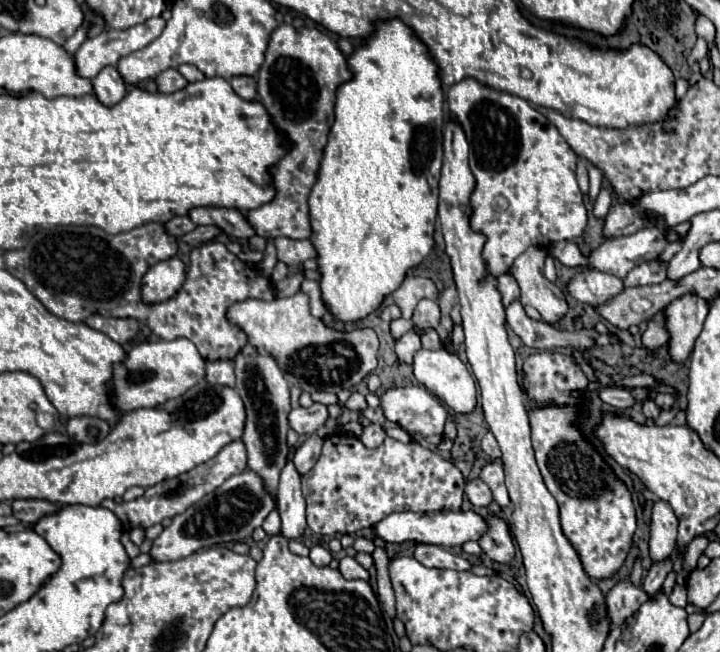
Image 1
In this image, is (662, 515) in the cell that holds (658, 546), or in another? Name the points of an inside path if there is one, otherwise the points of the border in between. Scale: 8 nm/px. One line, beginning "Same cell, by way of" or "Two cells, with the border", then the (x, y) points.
Same cell, by way of (657, 524)

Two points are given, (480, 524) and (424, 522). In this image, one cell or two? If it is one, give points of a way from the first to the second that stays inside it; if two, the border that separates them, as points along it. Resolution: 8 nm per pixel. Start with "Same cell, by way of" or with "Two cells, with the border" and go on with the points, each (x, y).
Same cell, by way of (448, 519)

